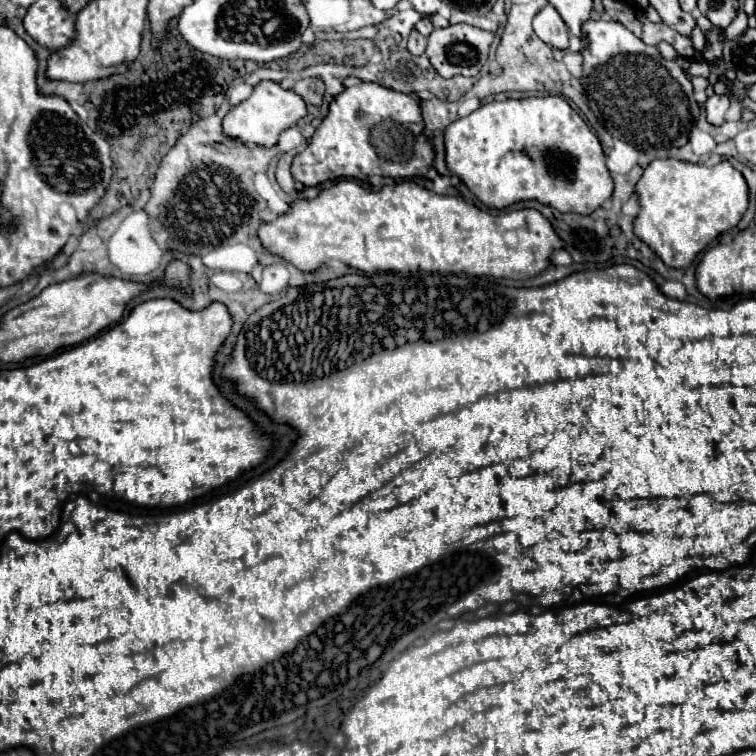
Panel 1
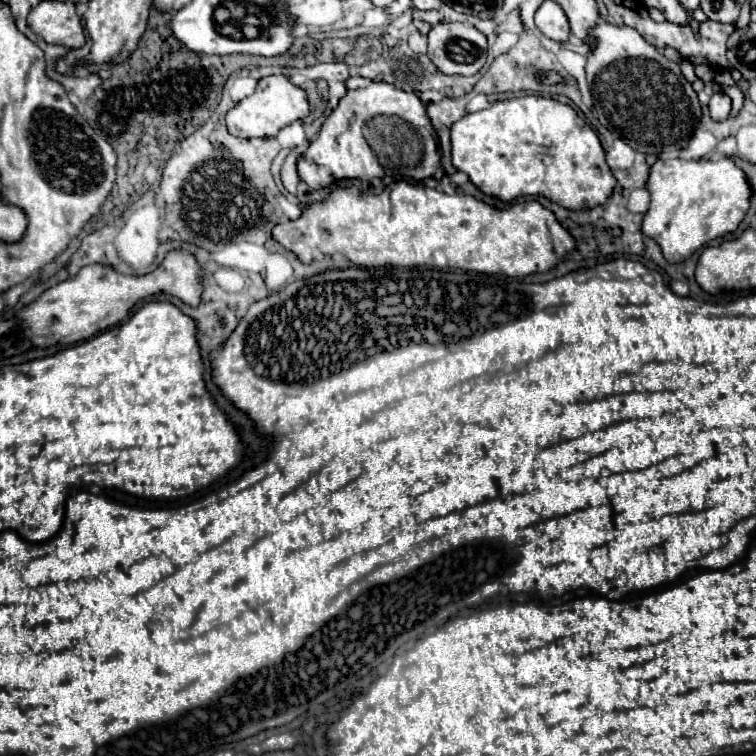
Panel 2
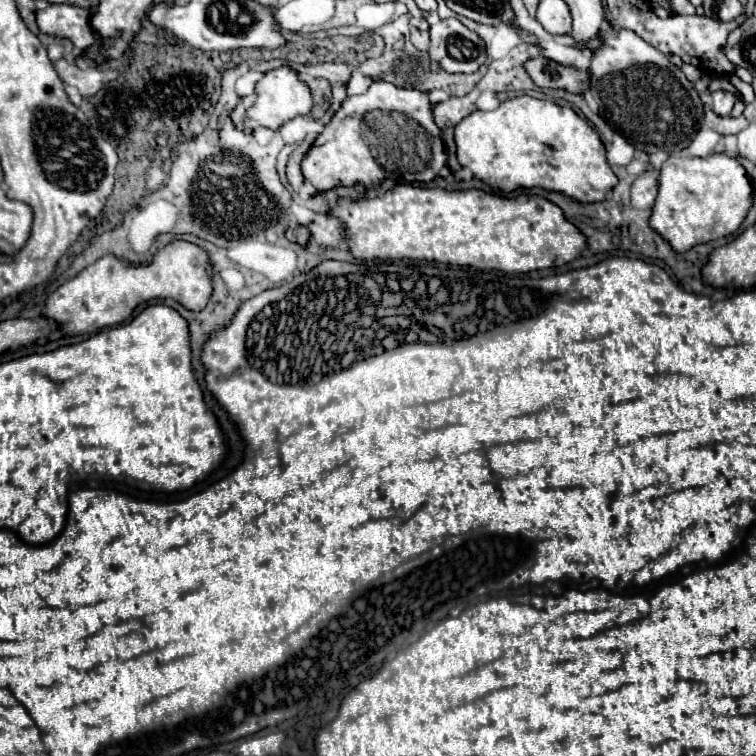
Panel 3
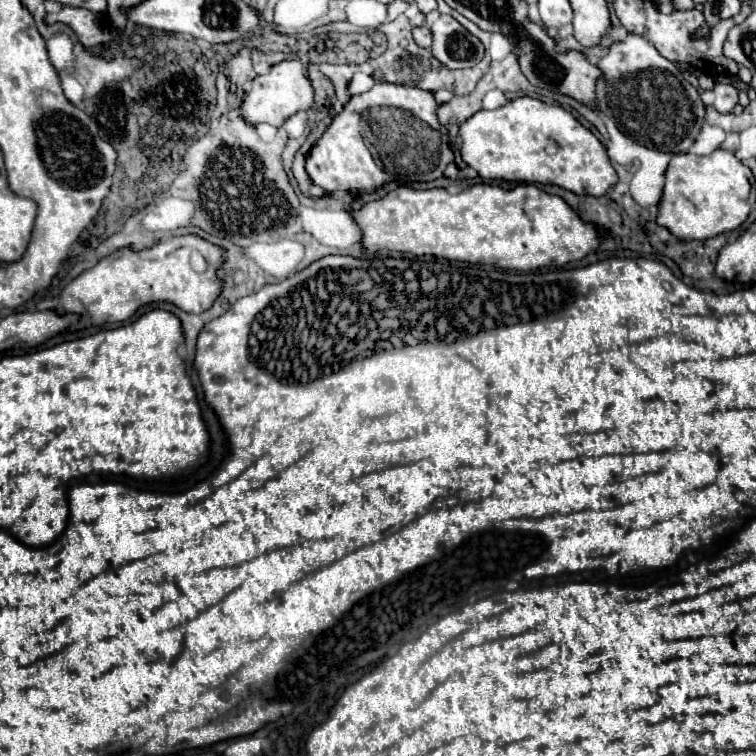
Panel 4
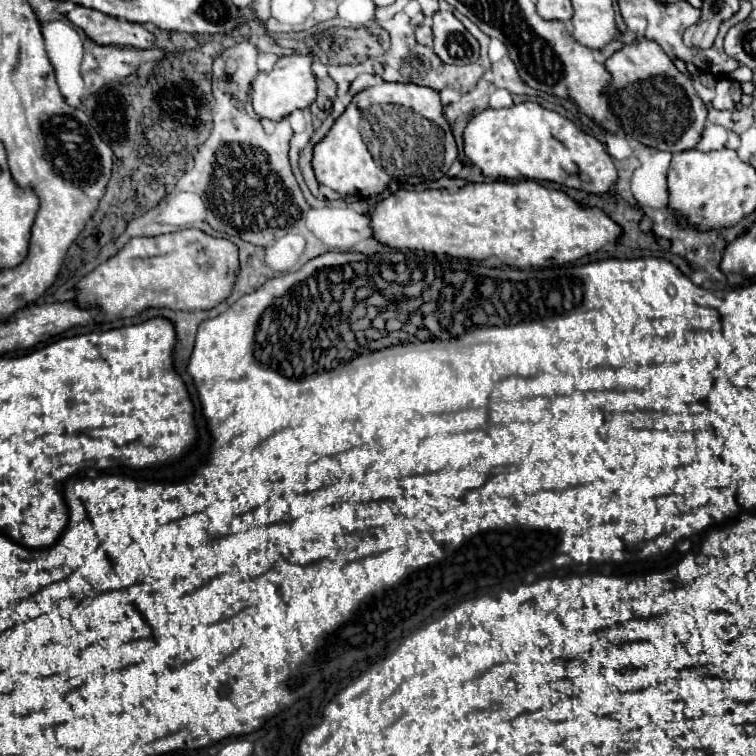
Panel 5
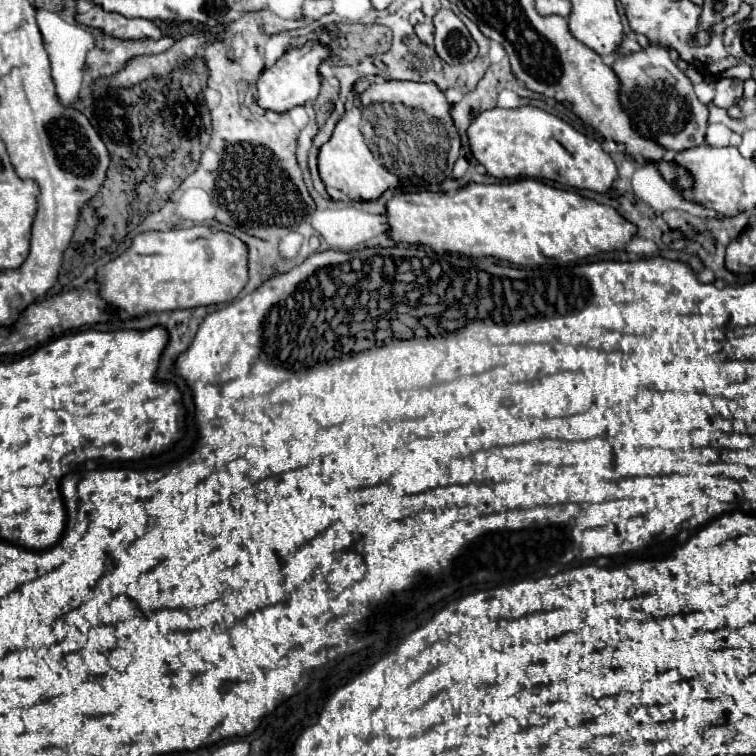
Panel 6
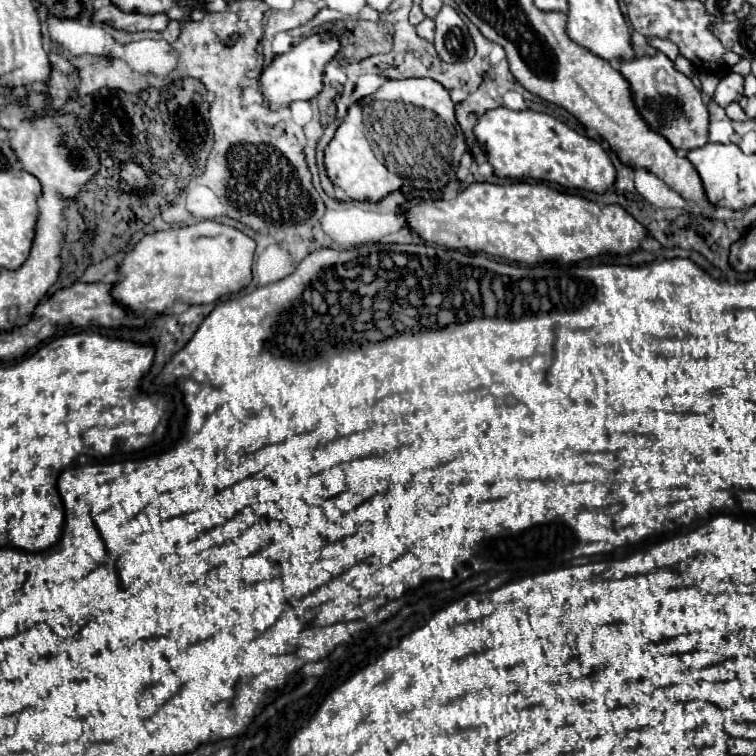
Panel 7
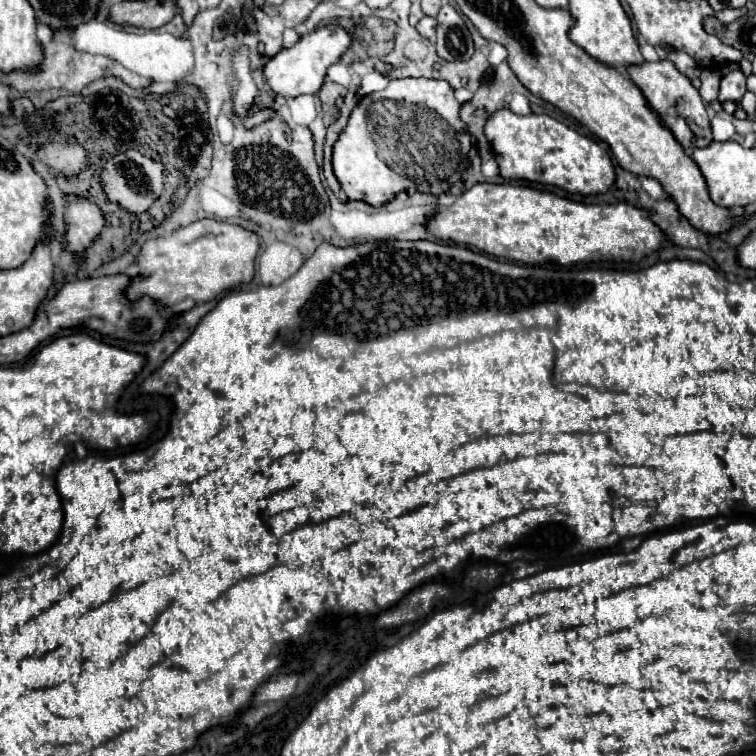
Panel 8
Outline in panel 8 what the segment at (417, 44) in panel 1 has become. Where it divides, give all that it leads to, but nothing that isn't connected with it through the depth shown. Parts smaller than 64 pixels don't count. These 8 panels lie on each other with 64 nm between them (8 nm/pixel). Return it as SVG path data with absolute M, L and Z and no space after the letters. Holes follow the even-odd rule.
M424 16L420 22L418 22L418 32L424 36L424 38L428 38L428 40L434 40L434 36L436 36L436 20L432 18L432 16Z

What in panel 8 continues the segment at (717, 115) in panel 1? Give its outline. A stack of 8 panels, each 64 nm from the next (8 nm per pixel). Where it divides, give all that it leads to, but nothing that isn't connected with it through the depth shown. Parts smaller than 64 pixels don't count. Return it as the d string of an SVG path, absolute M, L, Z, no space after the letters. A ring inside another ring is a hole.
M732 70L728 72L722 82L720 82L720 96L718 100L720 102L726 102L726 100L740 100L746 92L746 76L742 74L742 70Z

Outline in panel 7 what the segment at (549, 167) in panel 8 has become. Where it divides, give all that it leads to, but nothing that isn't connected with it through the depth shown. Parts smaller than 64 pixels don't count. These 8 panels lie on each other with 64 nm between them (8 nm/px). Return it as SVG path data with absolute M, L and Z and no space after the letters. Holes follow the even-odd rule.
M508 108L488 110L478 120L474 134L484 146L488 162L494 166L494 174L498 178L534 178L598 194L606 192L614 184L616 170L600 142L574 132L564 122L548 114L534 110L514 112Z

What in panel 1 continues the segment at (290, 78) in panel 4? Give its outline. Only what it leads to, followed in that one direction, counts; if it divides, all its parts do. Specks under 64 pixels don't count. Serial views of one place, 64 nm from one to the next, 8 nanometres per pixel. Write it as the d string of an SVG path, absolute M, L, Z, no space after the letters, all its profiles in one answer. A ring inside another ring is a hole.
M262 80L254 86L254 92L250 98L246 98L244 102L240 102L238 106L234 106L226 116L224 116L224 134L230 138L236 138L244 144L254 142L254 144L262 144L262 146L274 146L278 142L278 136L282 130L294 126L296 122L300 122L306 116L306 102L300 94L296 94L294 90L282 88L280 82L274 80Z

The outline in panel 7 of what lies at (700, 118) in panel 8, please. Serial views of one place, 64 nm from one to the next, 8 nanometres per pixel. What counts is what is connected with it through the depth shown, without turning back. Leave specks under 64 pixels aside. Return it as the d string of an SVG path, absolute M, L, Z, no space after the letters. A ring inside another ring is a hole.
M662 52L654 56L640 56L630 62L622 62L622 76L630 82L636 106L648 124L666 136L676 150L688 152L702 148L708 142L708 108L702 102L700 90L688 76L678 72L668 56Z

